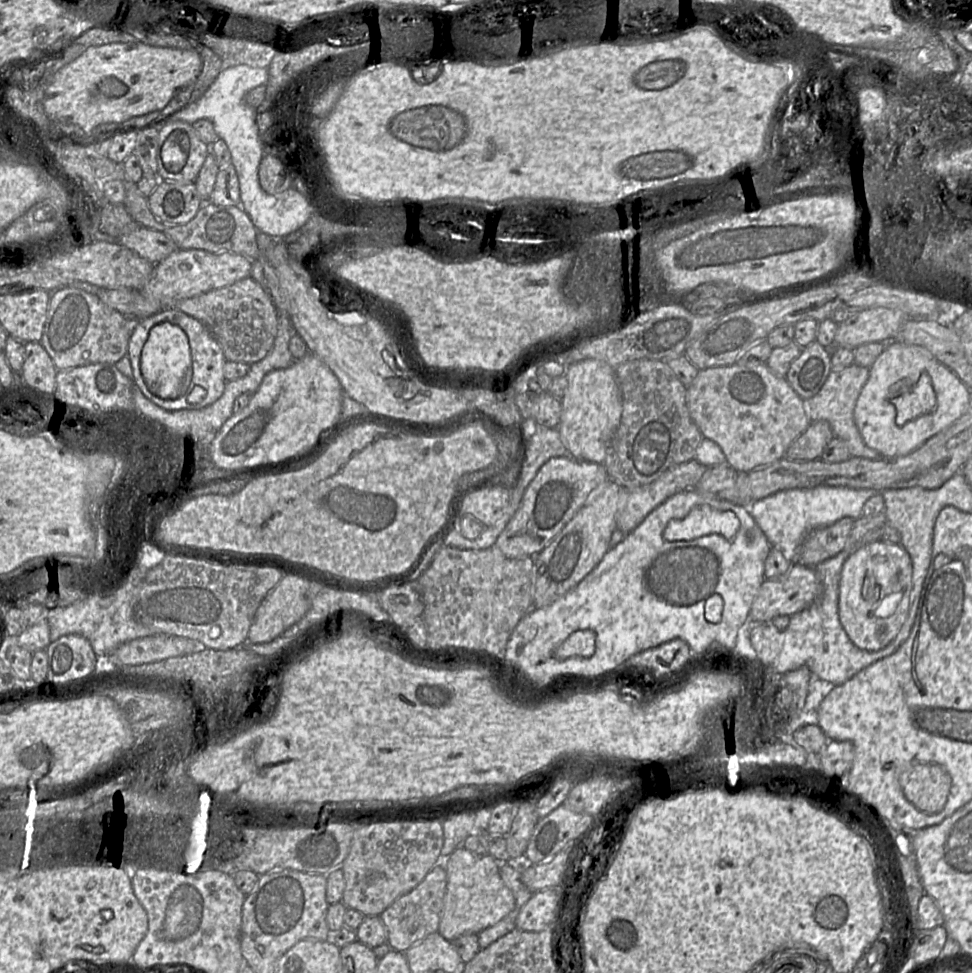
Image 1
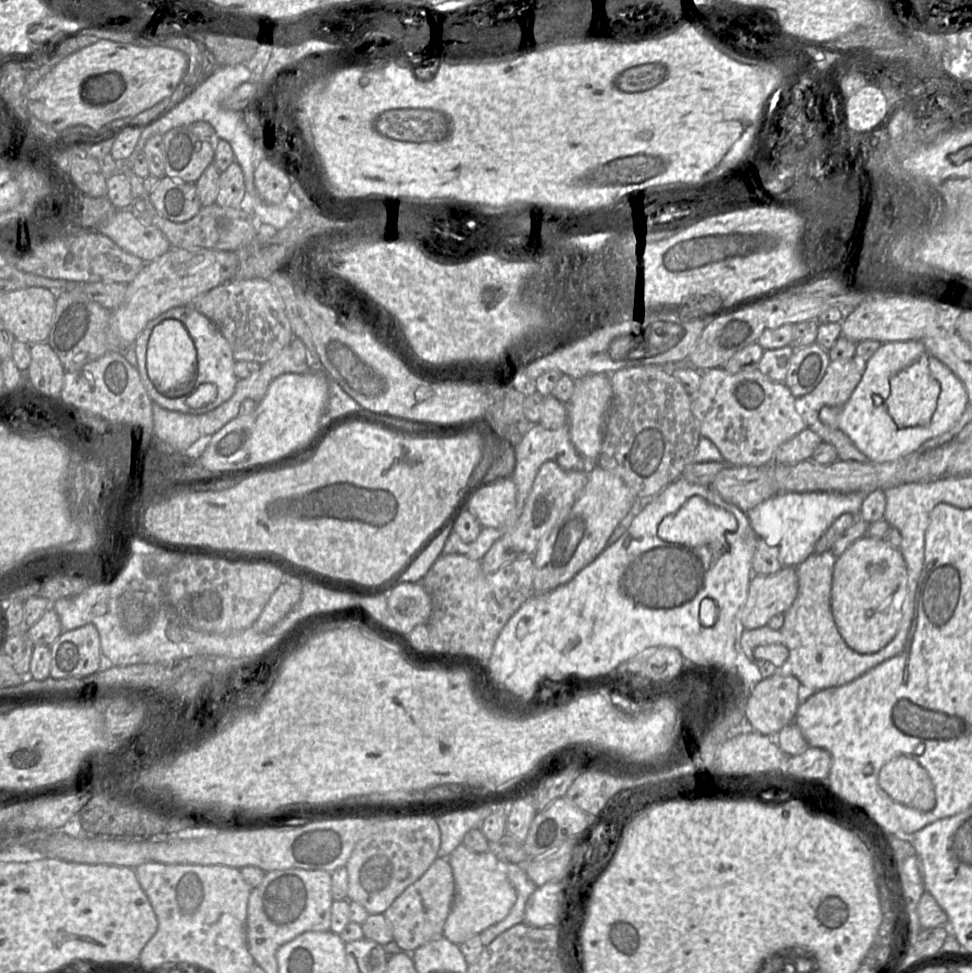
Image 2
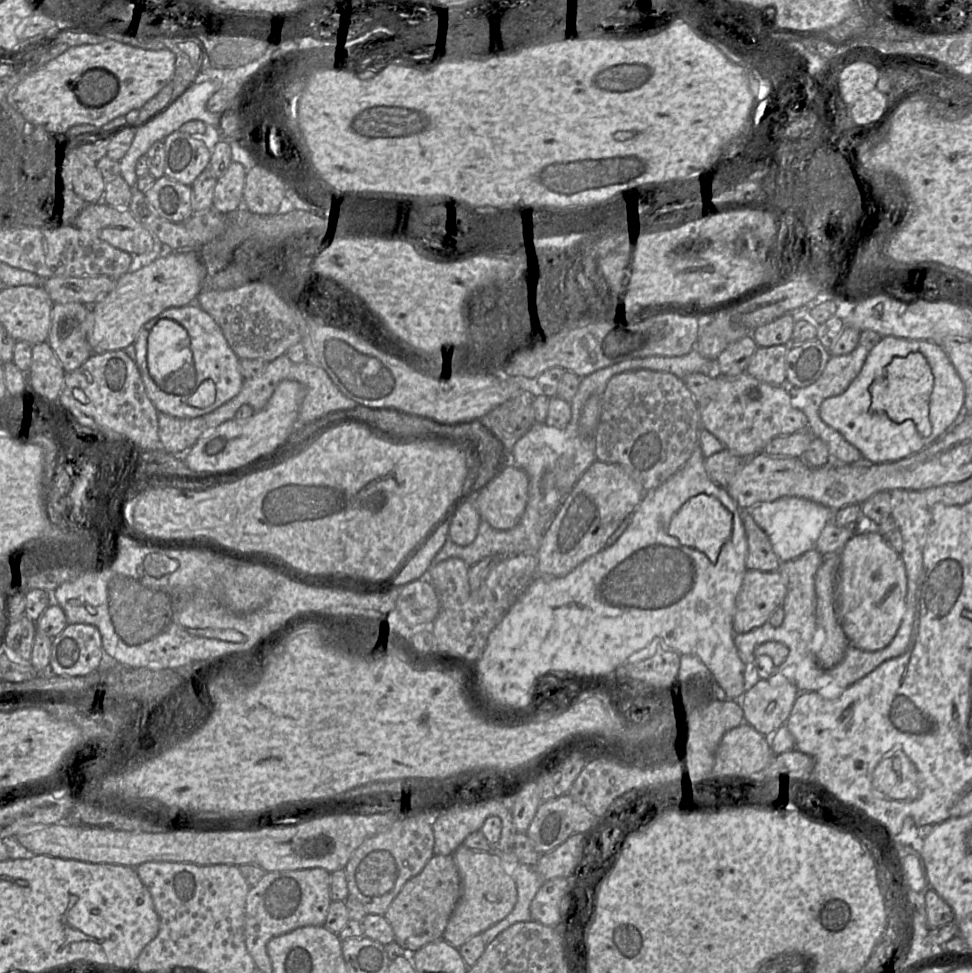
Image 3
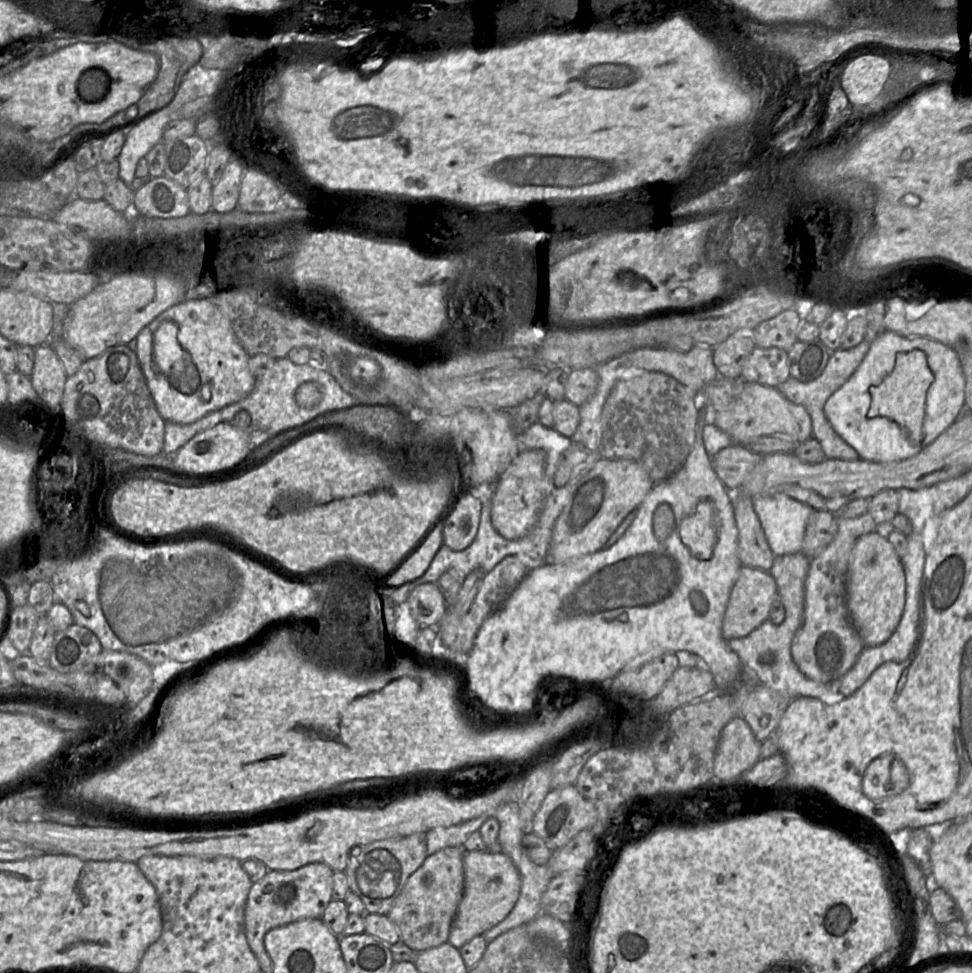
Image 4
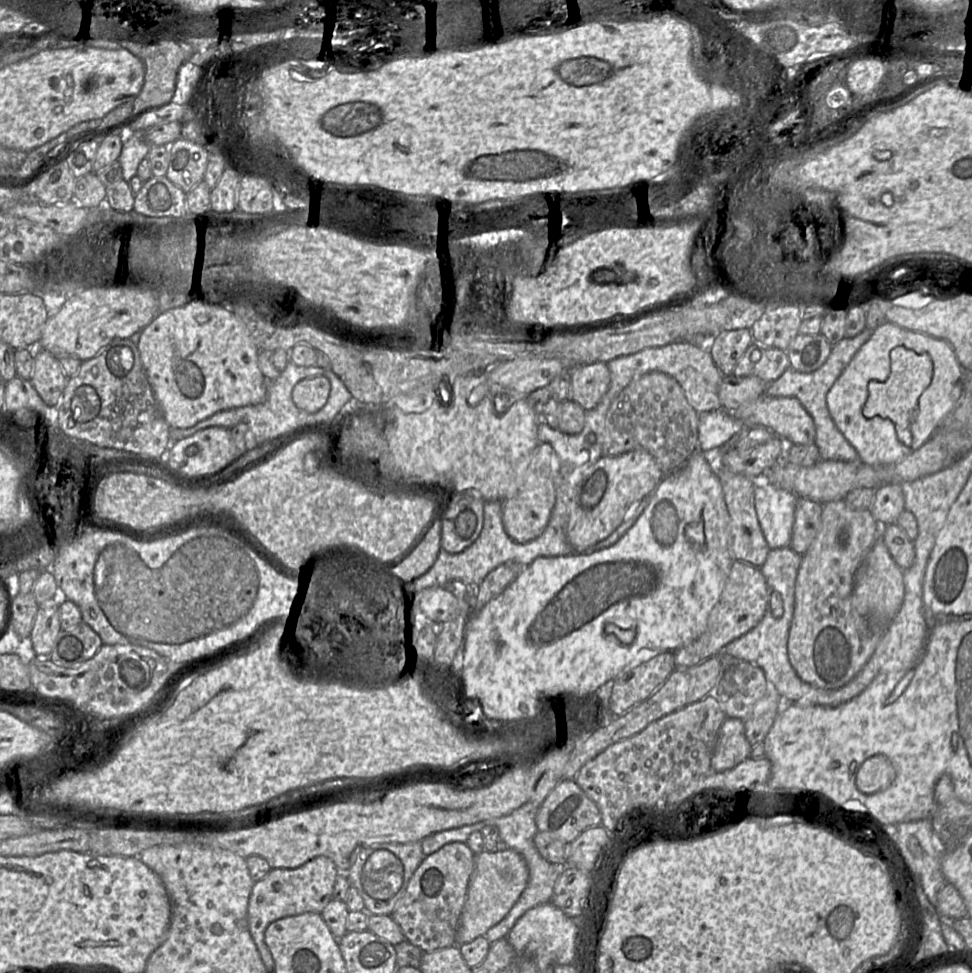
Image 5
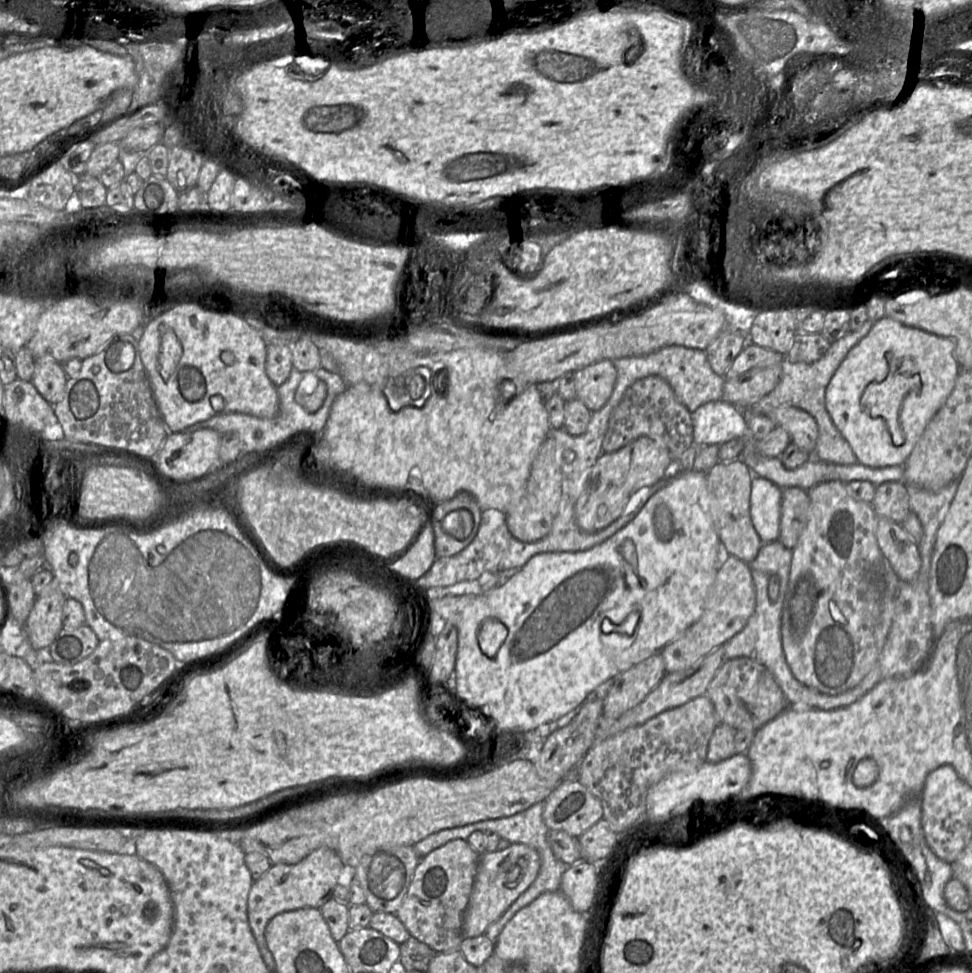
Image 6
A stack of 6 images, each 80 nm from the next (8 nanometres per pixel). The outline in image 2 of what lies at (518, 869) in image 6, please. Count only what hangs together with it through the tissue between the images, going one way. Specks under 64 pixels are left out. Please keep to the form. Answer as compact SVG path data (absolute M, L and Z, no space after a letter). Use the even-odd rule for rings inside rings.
M461 843L448 856L448 862L453 872L455 895L443 927L443 936L460 945L502 921L515 904L517 893L504 873L500 861L490 851L477 853Z

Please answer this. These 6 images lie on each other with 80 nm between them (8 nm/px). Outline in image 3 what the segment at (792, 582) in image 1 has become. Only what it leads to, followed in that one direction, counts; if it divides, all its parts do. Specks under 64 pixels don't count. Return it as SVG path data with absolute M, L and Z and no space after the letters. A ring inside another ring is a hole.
M748 570L736 597L733 617L735 634L746 633L766 623L772 613L782 606L787 593L786 578L779 571Z

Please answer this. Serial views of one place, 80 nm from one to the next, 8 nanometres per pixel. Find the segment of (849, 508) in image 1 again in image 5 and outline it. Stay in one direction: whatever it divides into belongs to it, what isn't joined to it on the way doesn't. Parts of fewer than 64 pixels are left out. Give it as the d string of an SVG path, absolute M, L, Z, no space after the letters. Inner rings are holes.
M764 479L754 482L754 506L770 549L789 547L798 497Z

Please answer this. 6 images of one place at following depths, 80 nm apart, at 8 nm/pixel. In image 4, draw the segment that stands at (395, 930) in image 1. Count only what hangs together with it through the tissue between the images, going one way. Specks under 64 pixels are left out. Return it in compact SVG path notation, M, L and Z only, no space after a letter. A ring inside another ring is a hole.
M446 847L433 855L427 856L423 864L409 876L400 894L395 899L391 910L387 914L395 925L400 940L415 952L422 952L448 942L452 922L463 897L463 886L463 848Z

